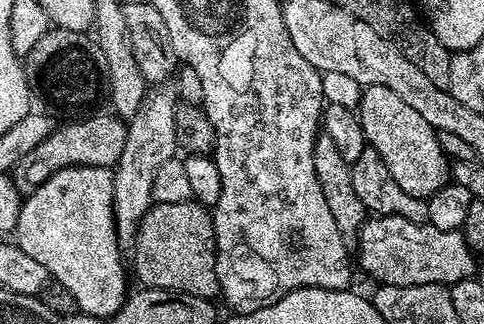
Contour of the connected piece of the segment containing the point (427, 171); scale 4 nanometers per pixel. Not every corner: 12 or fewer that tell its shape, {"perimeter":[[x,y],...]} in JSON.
{"perimeter":[[364,86],[355,112],[407,195],[450,184],[451,161],[415,107]]}

